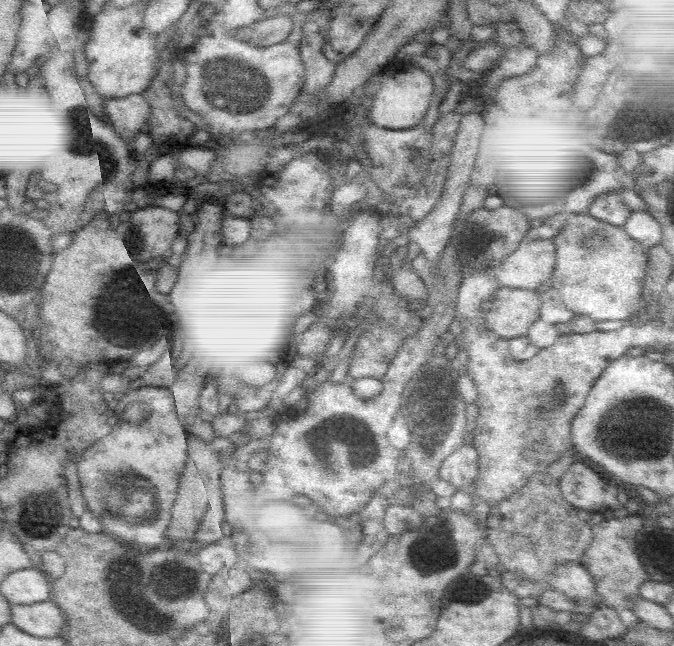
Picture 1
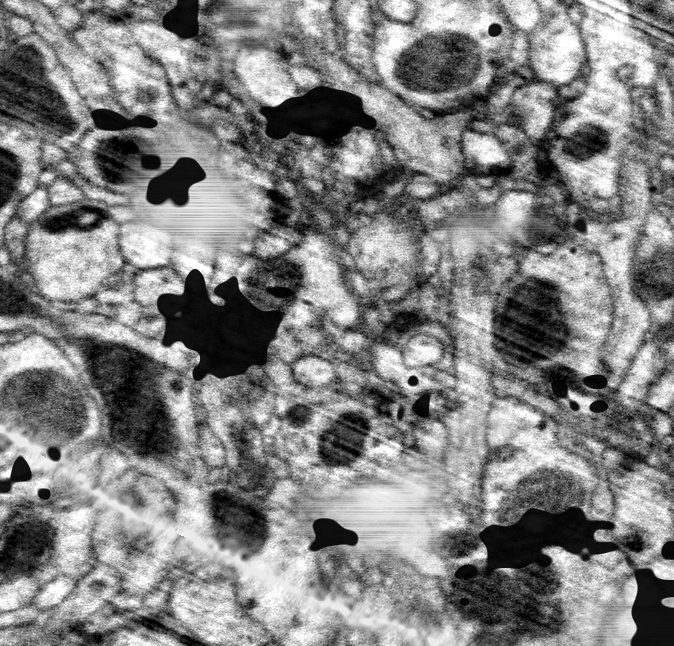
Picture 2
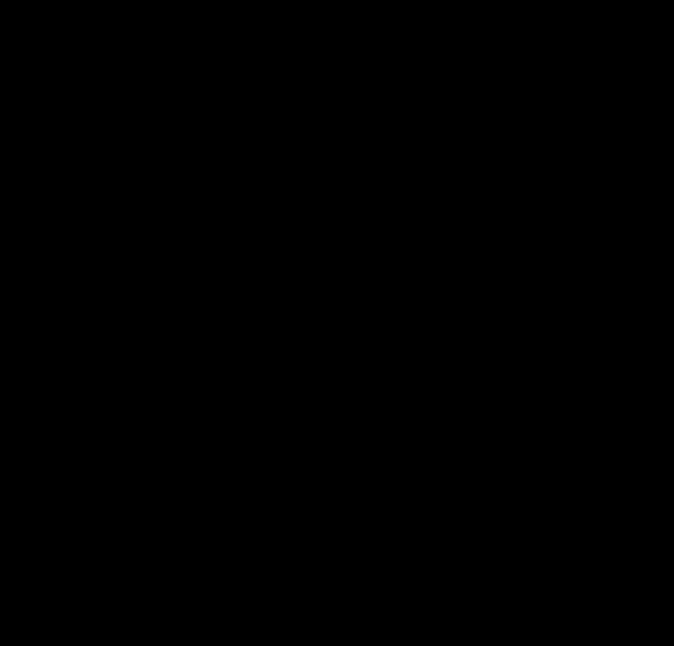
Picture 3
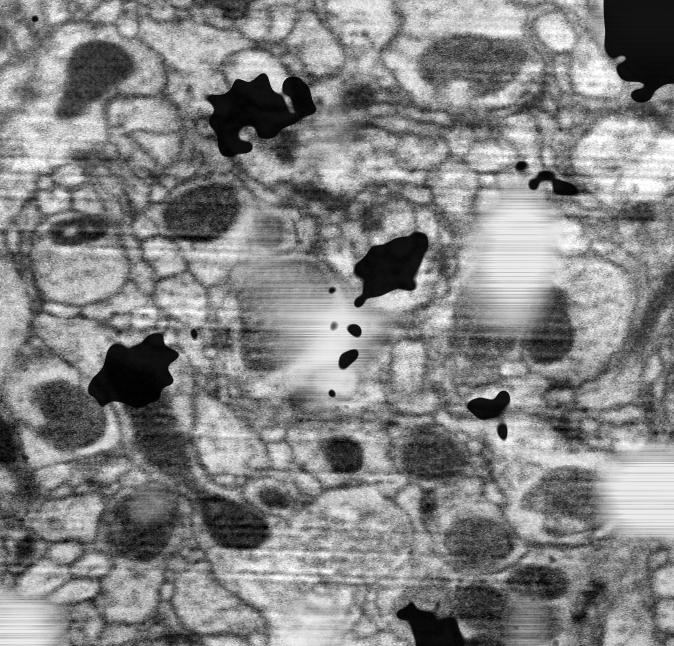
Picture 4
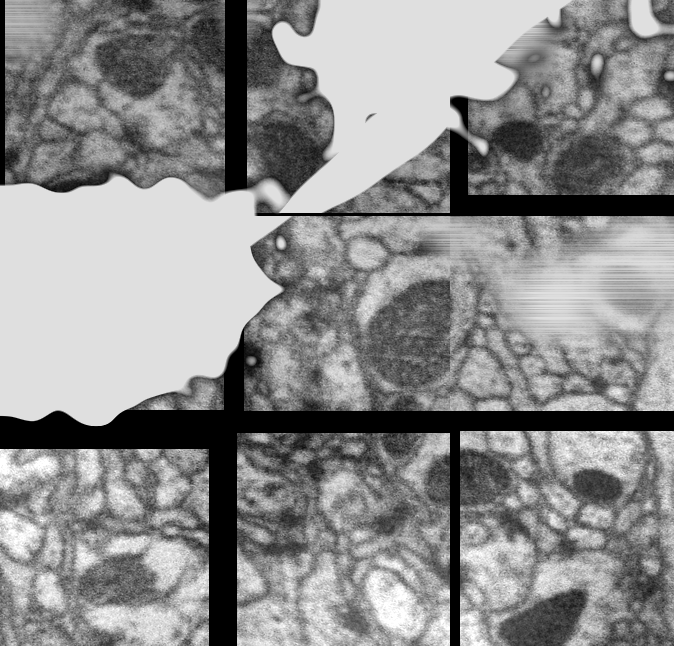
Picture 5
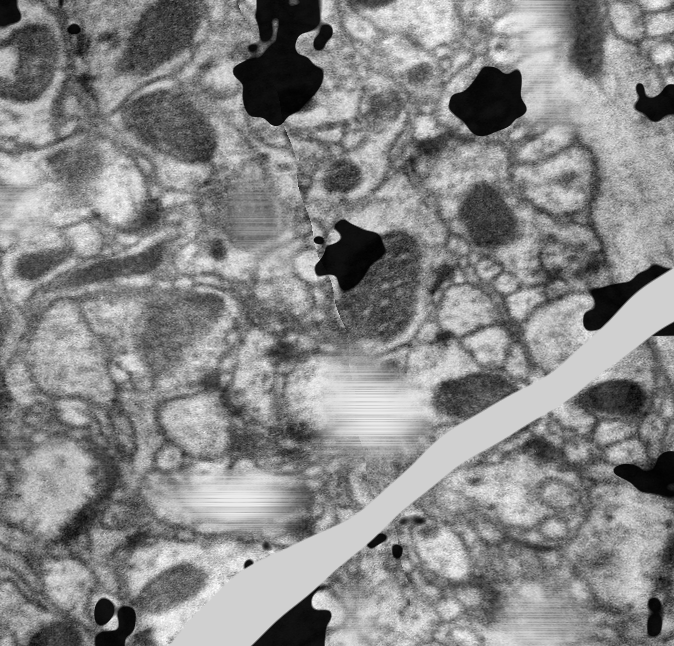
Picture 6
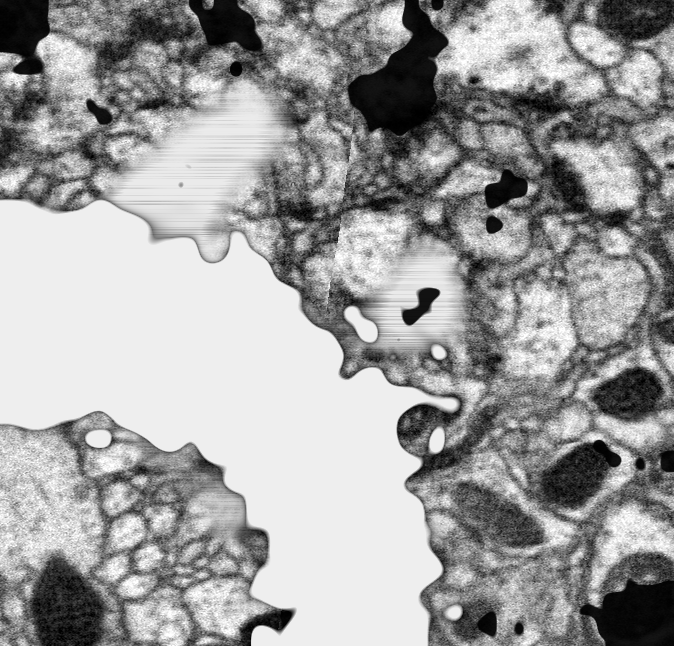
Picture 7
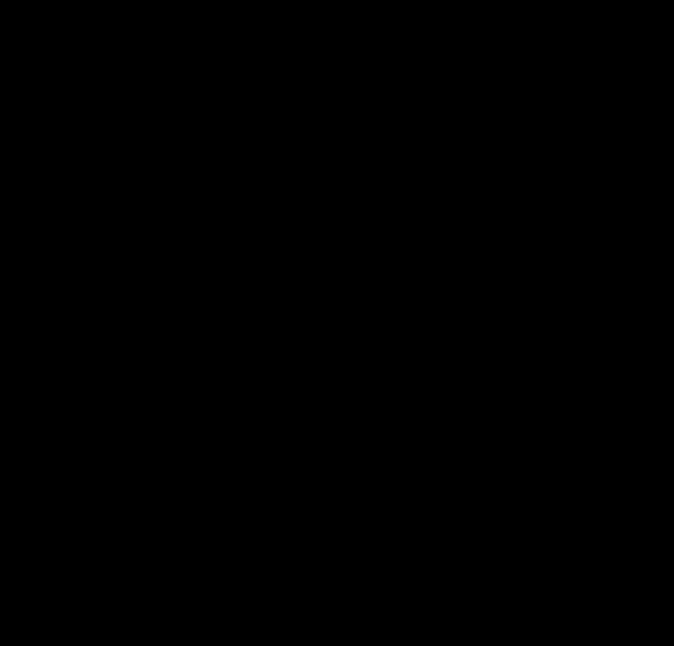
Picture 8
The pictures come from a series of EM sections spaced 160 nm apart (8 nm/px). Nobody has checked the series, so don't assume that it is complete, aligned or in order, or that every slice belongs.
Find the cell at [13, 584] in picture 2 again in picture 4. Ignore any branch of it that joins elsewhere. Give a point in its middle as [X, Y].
[36, 582]

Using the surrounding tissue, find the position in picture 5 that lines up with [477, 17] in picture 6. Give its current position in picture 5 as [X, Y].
[588, 92]

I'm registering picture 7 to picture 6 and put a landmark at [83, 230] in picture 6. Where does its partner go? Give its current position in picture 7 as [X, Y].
[580, 418]

